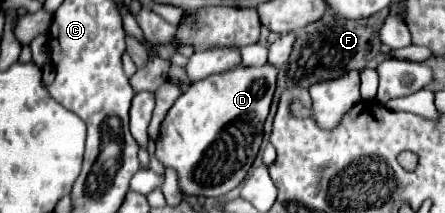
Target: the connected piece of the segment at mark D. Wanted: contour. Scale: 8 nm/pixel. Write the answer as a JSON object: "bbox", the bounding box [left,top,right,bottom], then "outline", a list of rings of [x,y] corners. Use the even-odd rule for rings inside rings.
{"bbox":[156,66,278,196],"outline":[[[236,66],[234,70],[210,74],[194,82],[170,108],[162,122],[160,140],[156,144],[156,156],[160,164],[172,166],[180,174],[180,186],[184,196],[224,196],[230,194],[250,170],[264,136],[264,122],[270,112],[270,104],[276,90],[278,68],[264,66]]]}

